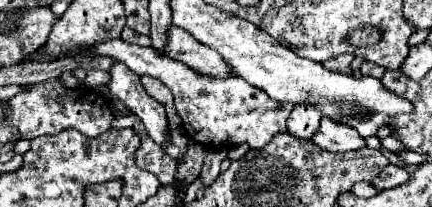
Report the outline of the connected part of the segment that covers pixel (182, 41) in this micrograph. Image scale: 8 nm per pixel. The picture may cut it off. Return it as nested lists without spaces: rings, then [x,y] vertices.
[[[176,26],[170,28],[170,42],[166,46],[166,54],[172,60],[178,60],[204,76],[228,78],[234,74],[218,52],[202,46],[198,40],[194,40],[192,34],[186,34],[186,30],[178,30]]]

